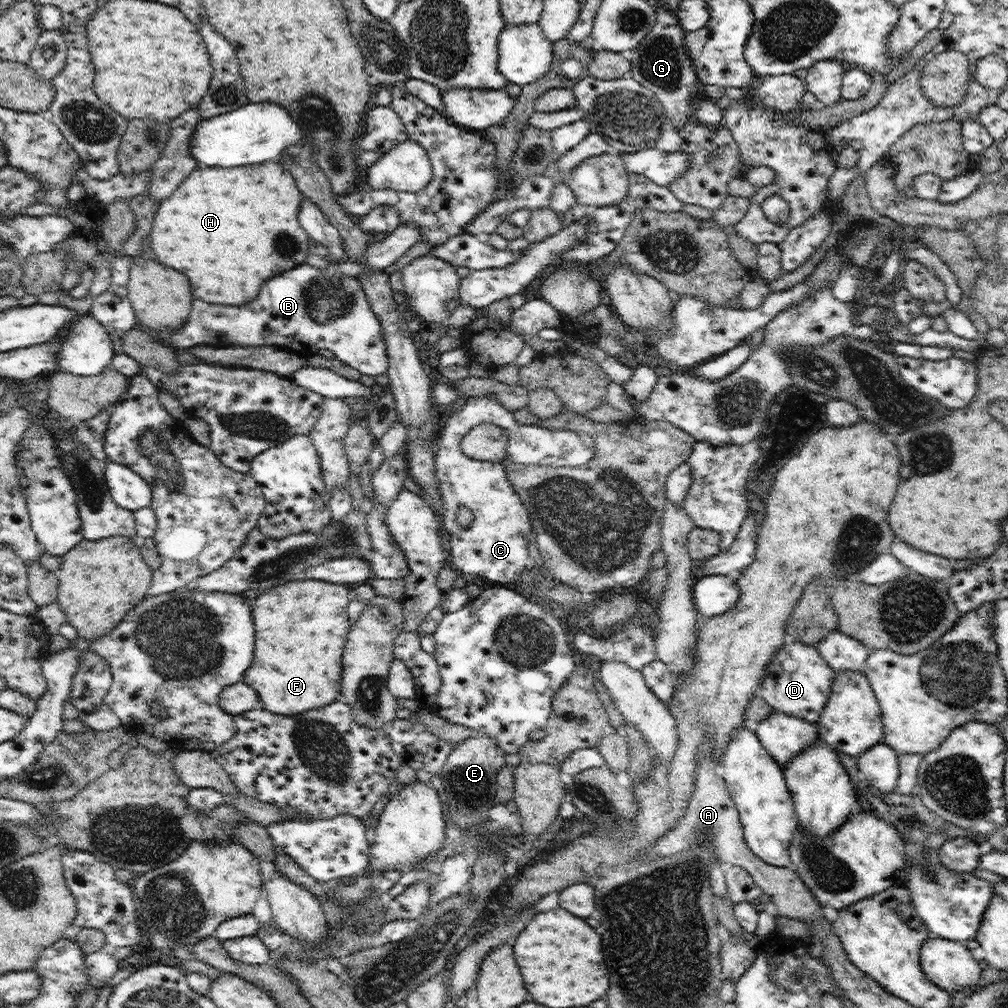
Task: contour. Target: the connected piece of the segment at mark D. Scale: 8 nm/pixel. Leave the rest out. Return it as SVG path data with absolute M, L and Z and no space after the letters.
M787 638L768 665L757 694L773 709L816 725L828 702L835 675L835 670L820 656L817 647Z

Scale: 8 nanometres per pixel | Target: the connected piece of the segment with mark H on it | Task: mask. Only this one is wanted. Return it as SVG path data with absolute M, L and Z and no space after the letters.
M267 161L262 164L248 164L236 168L204 168L194 170L174 194L170 194L157 208L150 242L156 258L188 276L192 290L200 300L212 304L240 306L252 302L266 278L282 270L292 270L307 259L313 242L306 230L298 224L298 212L302 194L280 162Z

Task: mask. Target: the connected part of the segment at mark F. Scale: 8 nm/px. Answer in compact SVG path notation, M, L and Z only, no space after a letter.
M300 579L258 594L251 601L256 626L254 664L243 682L258 693L260 708L290 716L334 702L340 694L342 652L350 632L346 608L353 587L323 580Z

